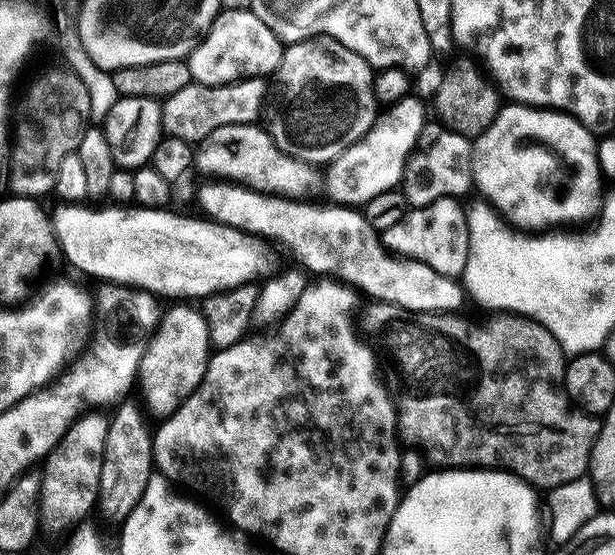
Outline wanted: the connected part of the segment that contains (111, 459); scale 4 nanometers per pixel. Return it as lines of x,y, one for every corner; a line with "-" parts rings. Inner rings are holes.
124,399
114,406
109,417
109,435
105,435
105,455
101,463
101,487
99,488
98,506
104,509
115,523
122,523
137,507
141,495
145,495
145,487
149,483
151,474
155,469
155,438
152,426
147,426
143,418
144,410
134,405
131,399

